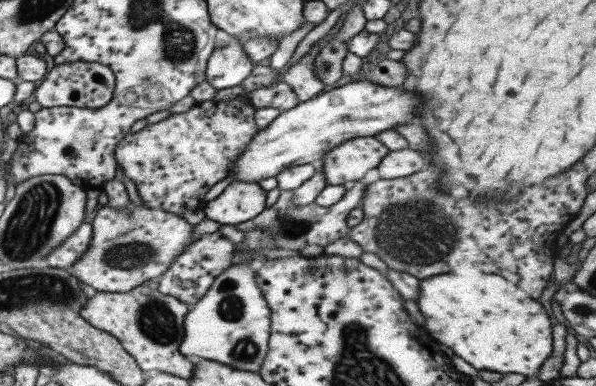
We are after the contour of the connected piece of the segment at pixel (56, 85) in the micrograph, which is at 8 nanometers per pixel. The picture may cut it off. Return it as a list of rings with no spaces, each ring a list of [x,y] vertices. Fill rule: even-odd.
[[[73,61],[55,64],[43,79],[35,84],[33,99],[42,108],[102,108],[109,103],[114,90],[113,73],[109,67],[99,63]]]

